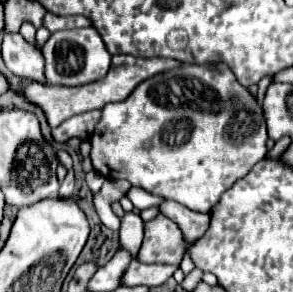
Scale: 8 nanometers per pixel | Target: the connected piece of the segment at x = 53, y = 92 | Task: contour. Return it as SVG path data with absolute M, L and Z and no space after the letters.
M115 54L113 60L111 60L111 70L103 80L91 82L87 86L75 86L75 88L49 86L49 84L45 84L45 88L43 88L39 82L31 82L29 86L19 88L17 92L25 100L29 100L31 104L39 106L43 110L43 114L47 116L49 126L57 128L61 122L65 122L67 118L71 118L75 114L83 114L83 112L89 112L89 110L101 110L109 102L125 100L135 90L135 86L141 84L143 80L147 80L155 74L179 68L179 66L185 66L185 64L179 62L179 60L173 60L173 58L135 58L135 56L127 56L127 54Z

